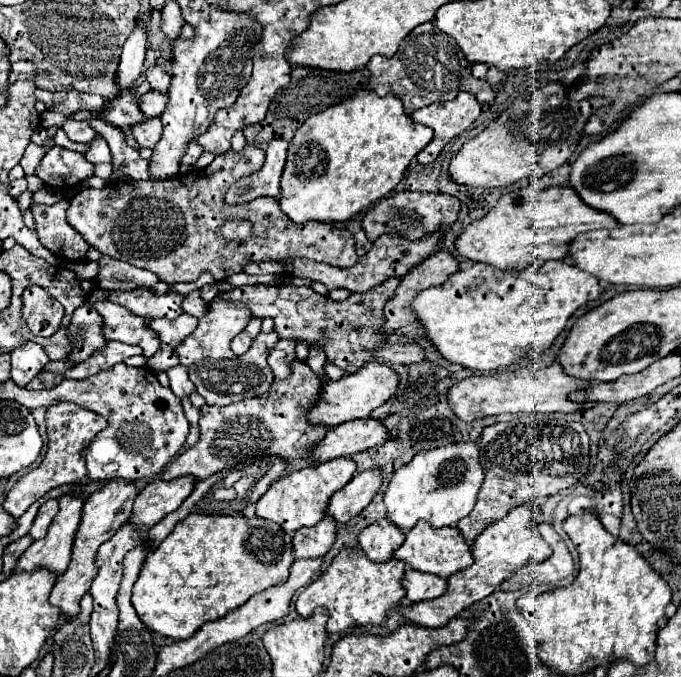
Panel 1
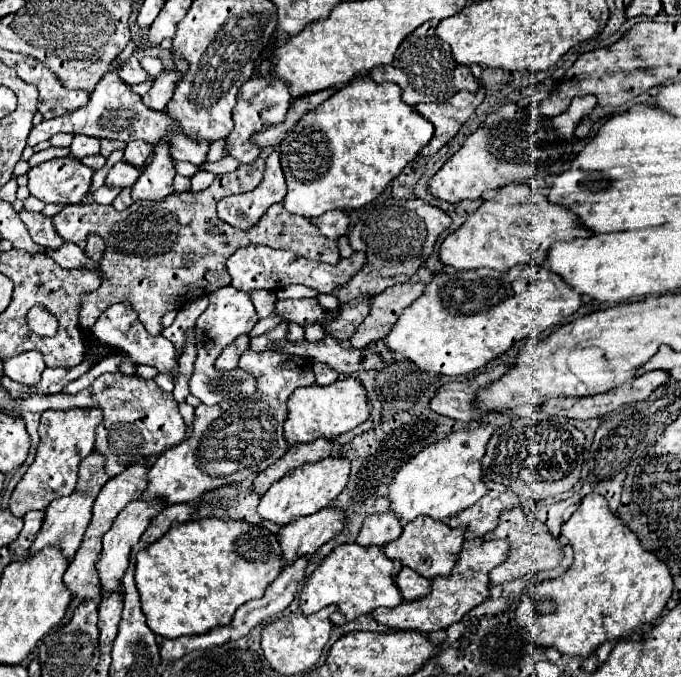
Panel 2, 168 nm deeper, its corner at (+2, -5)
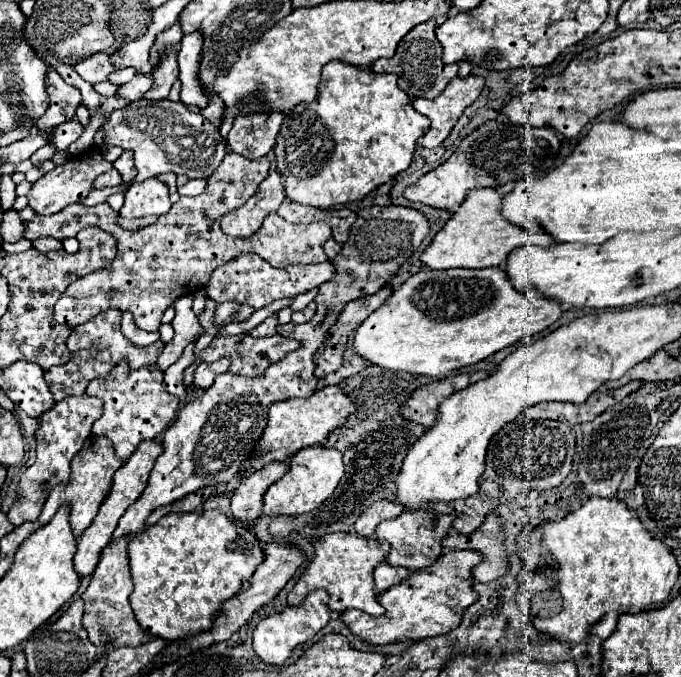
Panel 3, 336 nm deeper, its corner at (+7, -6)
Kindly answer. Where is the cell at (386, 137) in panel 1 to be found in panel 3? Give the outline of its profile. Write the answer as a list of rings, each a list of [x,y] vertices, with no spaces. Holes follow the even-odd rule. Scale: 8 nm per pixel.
[[[342,61],[326,63],[322,69],[322,81],[318,97],[312,103],[302,103],[286,113],[280,135],[274,145],[278,171],[286,183],[286,197],[300,205],[312,205],[318,209],[330,209],[336,205],[364,199],[372,189],[394,179],[400,171],[408,169],[416,139],[428,131],[428,117],[414,111],[410,97],[398,87],[396,75],[376,75]],[[374,79],[372,83],[362,83]]]

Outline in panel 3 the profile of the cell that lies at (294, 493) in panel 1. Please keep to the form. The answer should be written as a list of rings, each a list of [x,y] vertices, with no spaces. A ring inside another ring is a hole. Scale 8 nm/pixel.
[[[320,445],[306,447],[292,457],[290,471],[268,487],[268,491],[264,493],[262,513],[268,517],[280,517],[280,515],[302,515],[314,511],[334,493],[342,475],[344,475],[344,463],[340,451]]]

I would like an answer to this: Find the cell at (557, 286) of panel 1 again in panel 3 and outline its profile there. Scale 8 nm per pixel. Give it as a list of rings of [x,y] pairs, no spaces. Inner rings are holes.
[[[422,269],[398,287],[388,303],[376,309],[354,333],[354,349],[374,365],[406,371],[412,375],[448,377],[452,371],[474,365],[492,353],[512,345],[518,339],[536,335],[550,327],[562,315],[562,305],[556,299],[544,297],[540,291],[518,291],[508,273],[496,269]]]

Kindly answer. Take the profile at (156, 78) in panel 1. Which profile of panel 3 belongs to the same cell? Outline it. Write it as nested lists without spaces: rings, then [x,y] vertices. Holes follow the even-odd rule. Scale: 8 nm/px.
[[[100,53],[100,55],[92,55],[92,59],[82,59],[82,63],[76,63],[76,73],[88,81],[90,85],[108,81],[108,75],[112,71],[118,71],[118,67],[110,61],[108,53]]]

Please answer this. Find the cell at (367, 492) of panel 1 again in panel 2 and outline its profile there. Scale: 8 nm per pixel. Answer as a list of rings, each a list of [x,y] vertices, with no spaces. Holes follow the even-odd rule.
[[[327,506],[317,514],[297,518],[289,526],[283,526],[277,534],[277,540],[283,550],[285,566],[293,564],[297,558],[315,554],[317,548],[321,548],[337,532],[341,532],[343,524],[345,518],[341,516],[341,510]]]

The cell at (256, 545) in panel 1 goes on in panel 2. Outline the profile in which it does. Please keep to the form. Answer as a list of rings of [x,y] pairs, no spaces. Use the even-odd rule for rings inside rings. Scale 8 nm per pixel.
[[[191,518],[185,522],[173,522],[163,538],[145,550],[139,550],[135,556],[135,584],[147,626],[155,634],[171,640],[205,634],[215,626],[227,626],[233,620],[235,610],[249,600],[261,598],[265,588],[279,576],[281,570],[281,546],[273,530],[263,524],[249,524],[231,518]]]

